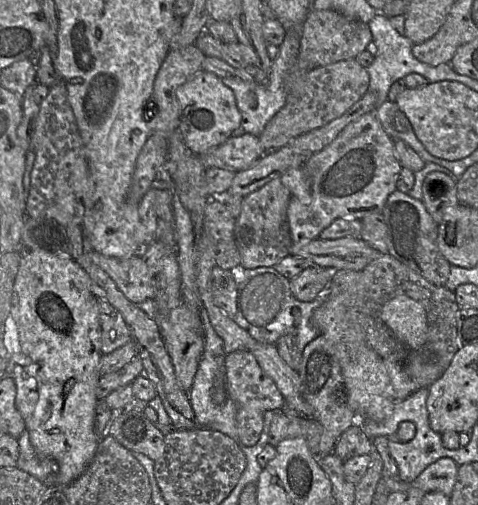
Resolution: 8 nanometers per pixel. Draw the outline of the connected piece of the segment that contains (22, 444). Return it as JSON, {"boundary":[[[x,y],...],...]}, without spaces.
{"boundary":[[[25,429],[17,439],[19,446],[19,457],[16,468],[36,477],[44,484],[46,478],[57,472],[57,462],[48,457],[40,456],[32,446],[29,434]]]}

